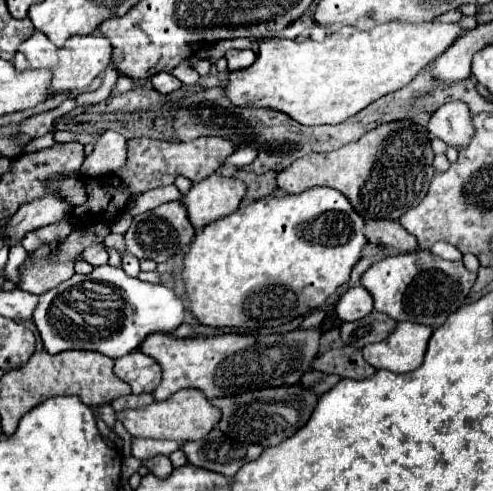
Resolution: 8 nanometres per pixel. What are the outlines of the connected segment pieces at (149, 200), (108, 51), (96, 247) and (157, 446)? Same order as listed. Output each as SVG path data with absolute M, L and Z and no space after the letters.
M166 185L166 187L156 187L156 189L150 189L150 191L144 191L140 195L136 195L128 205L126 205L126 211L130 215L140 215L144 211L150 211L150 209L156 209L158 205L166 203L166 201L180 201L180 191L174 187L174 185Z
M34 31L30 39L26 39L14 57L16 69L40 69L48 67L54 75L52 81L52 93L64 93L64 91L74 91L74 89L84 89L92 83L94 77L98 77L112 59L112 45L106 37L102 35L72 35L64 47L52 45L48 37L40 31Z
M103 243L94 244L82 252L82 259L94 267L106 265L109 255L106 253Z
M134 439L132 455L138 459L150 459L156 455L172 455L180 449L180 443L176 441L158 441L158 439Z

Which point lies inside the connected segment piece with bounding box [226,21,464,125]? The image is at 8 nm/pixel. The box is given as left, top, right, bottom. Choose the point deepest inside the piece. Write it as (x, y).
(315, 83)

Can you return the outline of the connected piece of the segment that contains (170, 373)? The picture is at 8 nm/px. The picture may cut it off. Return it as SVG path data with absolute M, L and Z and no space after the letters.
M320 329L290 331L278 335L214 335L178 339L170 333L152 333L140 345L140 351L162 367L162 385L154 389L154 399L162 401L184 387L206 393L208 399L240 395L260 387L280 387L298 383L318 353Z

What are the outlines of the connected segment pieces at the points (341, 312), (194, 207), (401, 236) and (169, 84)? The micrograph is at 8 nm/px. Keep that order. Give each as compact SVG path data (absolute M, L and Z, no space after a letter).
M356 285L340 297L340 301L336 303L336 315L342 321L356 321L374 309L372 303L372 295L362 285Z
M212 173L210 177L194 183L184 195L182 203L188 211L188 219L194 229L202 229L228 213L234 213L246 193L246 185L240 179Z
M380 219L380 221L366 221L366 237L374 245L394 247L400 253L418 249L416 237L408 235L404 227L400 227L394 219Z
M156 73L152 77L152 85L160 93L172 93L174 89L180 89L182 87L180 79L176 79L172 73Z

